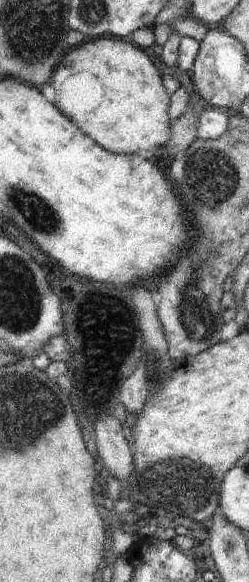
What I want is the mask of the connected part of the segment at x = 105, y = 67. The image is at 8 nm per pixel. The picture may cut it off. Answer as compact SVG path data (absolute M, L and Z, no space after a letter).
M107 34L88 39L71 47L70 53L56 63L50 79L50 85L55 91L52 105L106 151L127 155L137 154L138 151L155 151L166 146L170 139L172 123L168 115L170 96L163 86L162 75L159 73L144 49L130 39L123 41Z

